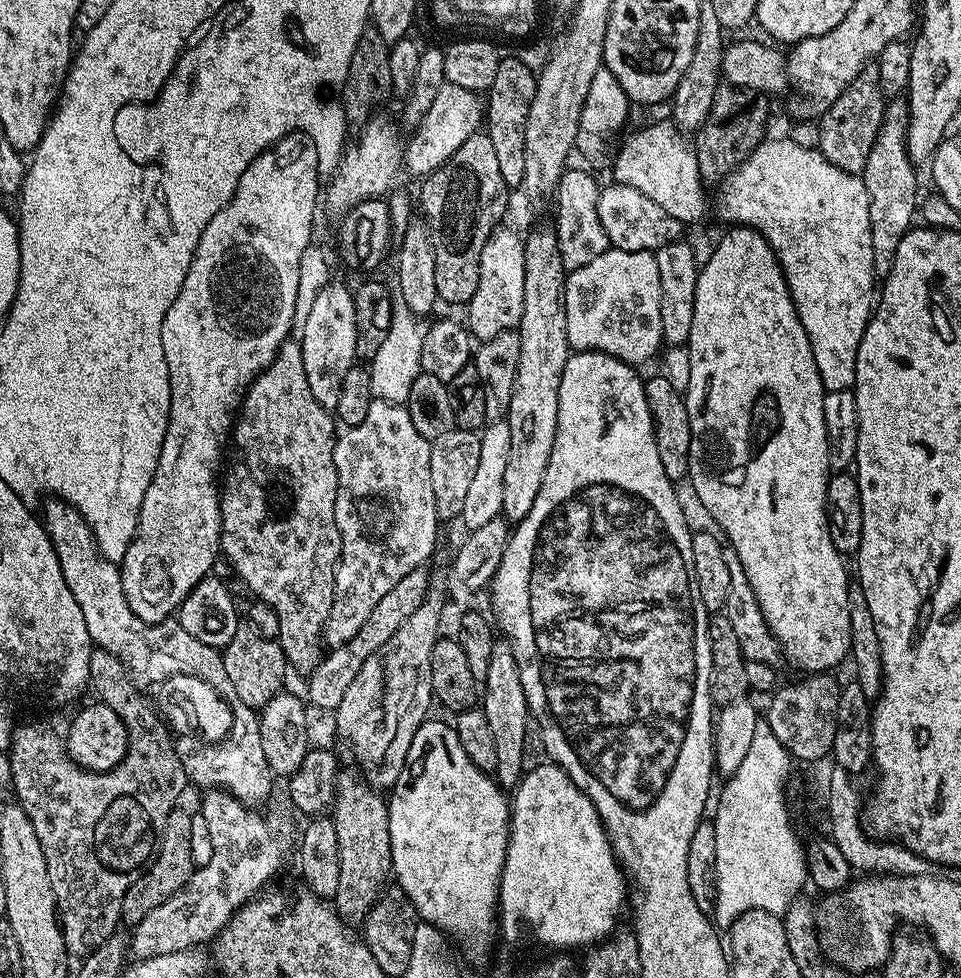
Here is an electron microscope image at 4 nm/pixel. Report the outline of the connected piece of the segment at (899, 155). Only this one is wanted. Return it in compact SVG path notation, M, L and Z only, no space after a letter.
M896 98L885 107L878 138L874 138L874 146L870 146L870 158L866 158L862 173L866 194L870 198L870 242L874 246L874 266L876 276L880 278L888 275L898 250L898 242L902 242L909 228L913 227L912 215L915 217L918 212L918 168L908 156L907 137L908 106L903 99Z

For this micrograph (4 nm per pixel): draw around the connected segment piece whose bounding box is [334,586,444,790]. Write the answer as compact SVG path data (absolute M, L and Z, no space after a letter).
M432 586L414 614L398 627L394 636L384 646L366 660L366 664L358 671L358 676L343 695L341 704L335 708L336 732L340 735L341 742L352 751L357 764L355 767L360 775L374 789L391 790L396 786L398 774L402 774L404 769L406 754L410 754L410 742L414 742L418 726L422 726L425 720L429 719L428 707L433 707L434 704L430 682L430 654L442 636L440 615L443 612L444 592L438 586Z

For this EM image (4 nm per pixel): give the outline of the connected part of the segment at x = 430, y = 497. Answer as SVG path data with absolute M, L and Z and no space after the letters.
M373 399L370 410L366 414L366 418L362 418L362 422L358 422L358 426L353 428L344 428L336 437L336 445L334 446L334 466L338 474L338 486L336 487L336 501L334 502L334 518L336 525L340 531L340 562L336 565L336 589L334 590L334 602L330 606L330 614L324 623L324 643L329 649L342 646L343 643L349 642L354 634L361 629L362 624L370 615L370 610L374 609L379 601L398 582L405 578L406 574L410 574L415 568L427 565L428 559L432 556L432 550L436 546L436 524L438 525L438 517L436 515L436 507L434 506L434 489L430 487L430 450L431 443L426 438L422 438L422 434L418 434L418 429L414 426L414 422L410 422L410 414L407 407L403 404L391 404L385 400Z

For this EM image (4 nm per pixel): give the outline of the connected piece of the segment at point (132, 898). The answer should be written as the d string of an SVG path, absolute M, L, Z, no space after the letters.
M183 806L173 808L172 813L166 818L148 867L125 890L122 902L119 904L120 915L125 925L128 923L128 926L134 926L142 918L146 918L146 914L150 914L150 910L154 910L154 906L162 906L162 902L166 902L178 890L182 890L182 886L186 886L186 882L194 871L190 858L190 822L192 818L193 813L187 812Z

